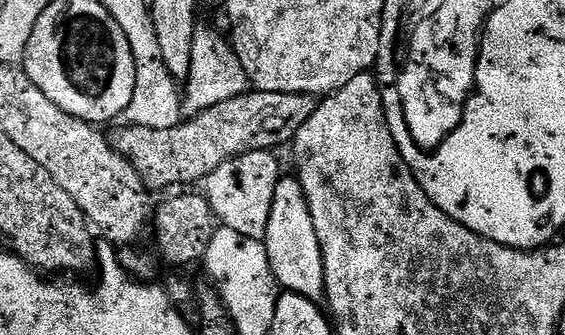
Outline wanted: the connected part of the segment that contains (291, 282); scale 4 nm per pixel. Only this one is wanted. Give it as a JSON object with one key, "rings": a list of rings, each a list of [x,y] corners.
{"rings":[[[280,178],[273,193],[272,212],[267,227],[267,256],[276,284],[284,292],[312,299],[322,304],[325,299],[325,269],[321,257],[321,245],[317,241],[317,229],[313,229],[313,217],[305,193],[298,178]]]}

